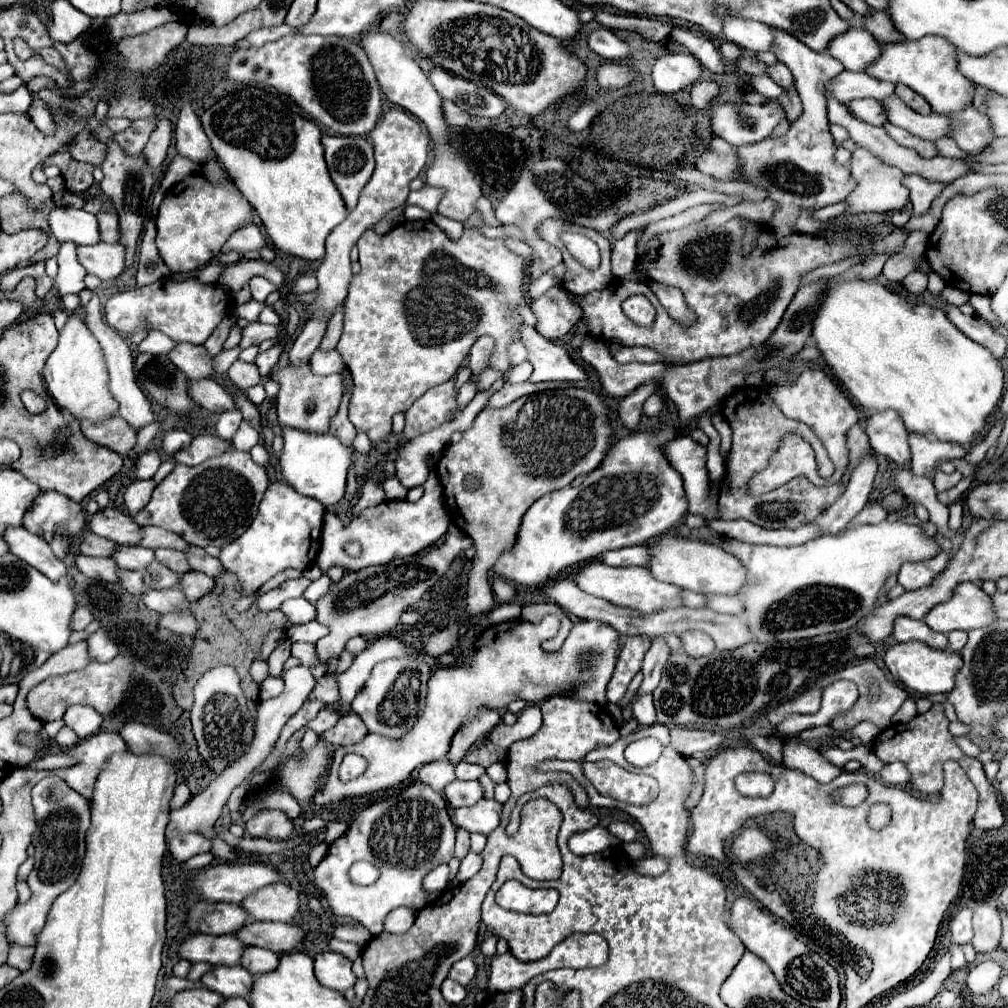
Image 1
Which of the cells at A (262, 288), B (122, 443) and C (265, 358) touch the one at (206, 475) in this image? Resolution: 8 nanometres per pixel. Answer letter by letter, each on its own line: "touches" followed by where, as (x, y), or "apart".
A: apart
B: apart
C: apart

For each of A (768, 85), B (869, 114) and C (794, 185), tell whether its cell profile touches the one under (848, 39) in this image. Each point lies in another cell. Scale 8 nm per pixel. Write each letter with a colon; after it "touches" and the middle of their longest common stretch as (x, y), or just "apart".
A: apart
B: apart
C: touches (836, 59)

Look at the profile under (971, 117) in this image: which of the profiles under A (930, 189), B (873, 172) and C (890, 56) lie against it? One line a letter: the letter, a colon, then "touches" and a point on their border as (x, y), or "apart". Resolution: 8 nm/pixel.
A: apart
B: apart
C: touches (960, 110)

